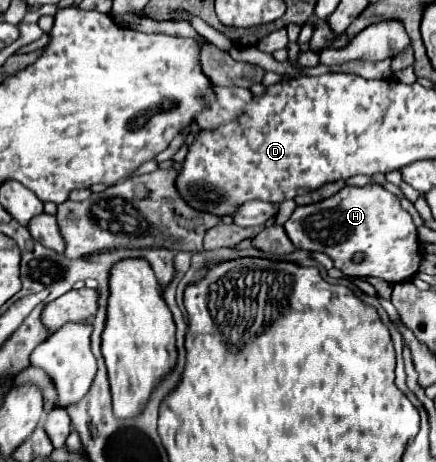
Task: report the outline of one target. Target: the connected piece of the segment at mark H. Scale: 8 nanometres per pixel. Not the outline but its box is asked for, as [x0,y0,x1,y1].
[284,184,420,284]

